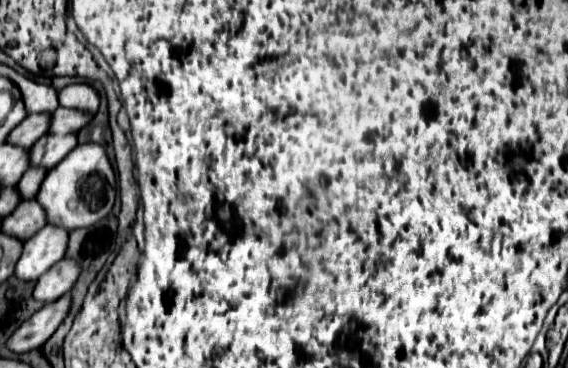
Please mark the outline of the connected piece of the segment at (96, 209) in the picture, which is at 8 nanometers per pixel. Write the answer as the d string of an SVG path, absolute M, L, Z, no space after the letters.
M89 142L79 144L75 150L71 150L67 158L63 158L59 166L55 166L55 170L47 172L37 194L37 202L45 208L47 224L61 226L63 230L71 232L75 228L85 228L105 218L113 208L115 190L115 172L103 146Z

